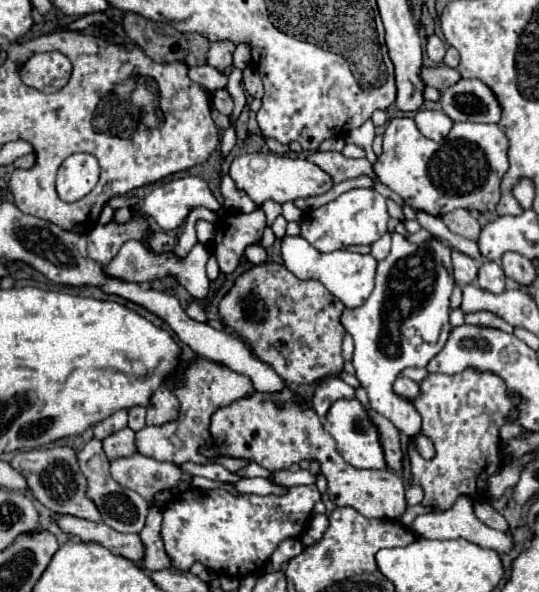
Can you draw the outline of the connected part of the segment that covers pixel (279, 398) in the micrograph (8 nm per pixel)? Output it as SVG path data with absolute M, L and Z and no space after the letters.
M290 387L276 393L254 391L252 395L216 409L210 417L210 437L212 445L200 447L200 453L208 459L216 459L222 451L226 457L256 461L268 471L288 469L292 463L304 459L318 461L328 481L328 497L338 507L352 507L368 519L398 519L406 511L402 479L394 471L364 471L348 465L336 451L334 439L322 429L322 421L310 401Z

